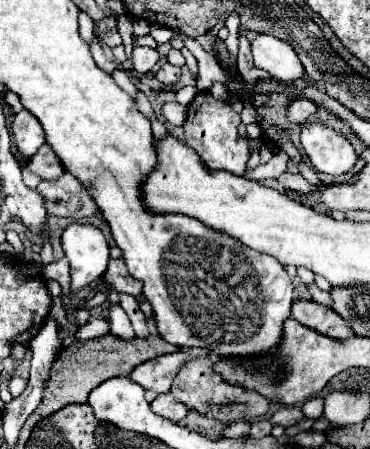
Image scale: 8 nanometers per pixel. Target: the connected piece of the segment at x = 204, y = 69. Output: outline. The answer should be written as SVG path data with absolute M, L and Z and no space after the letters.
M186 37L184 43L194 53L194 57L198 59L198 81L196 81L198 91L208 91L214 83L224 83L226 85L228 79L232 79L232 73L224 71L220 67L220 63L214 59L214 55L208 55L194 39Z

